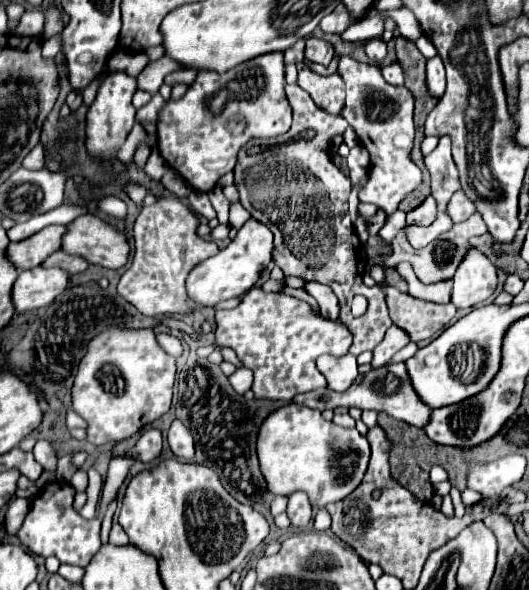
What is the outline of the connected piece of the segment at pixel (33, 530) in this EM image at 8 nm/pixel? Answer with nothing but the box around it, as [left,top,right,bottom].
[17,481,101,567]

